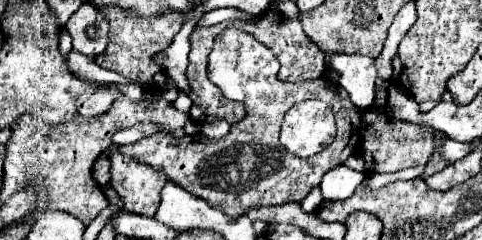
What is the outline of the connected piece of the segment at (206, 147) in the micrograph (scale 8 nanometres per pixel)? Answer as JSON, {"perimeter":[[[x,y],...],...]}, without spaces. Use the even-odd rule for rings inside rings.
{"perimeter":[[[226,29],[218,35],[210,51],[208,79],[220,89],[224,97],[242,101],[246,117],[234,123],[230,133],[222,139],[208,139],[202,133],[184,135],[182,139],[176,139],[170,133],[154,133],[116,149],[130,155],[134,161],[160,167],[172,183],[178,183],[178,187],[184,191],[204,199],[210,203],[210,207],[220,209],[230,219],[238,219],[254,207],[302,201],[314,187],[320,185],[320,179],[328,167],[332,169],[336,163],[344,163],[354,153],[358,145],[360,117],[356,115],[356,105],[338,83],[322,77],[292,85],[278,81],[276,71],[276,55],[266,45],[258,43],[246,31]],[[304,99],[320,99],[328,103],[334,111],[338,129],[332,145],[308,159],[300,159],[288,153],[278,143],[284,113],[294,103]]]}

